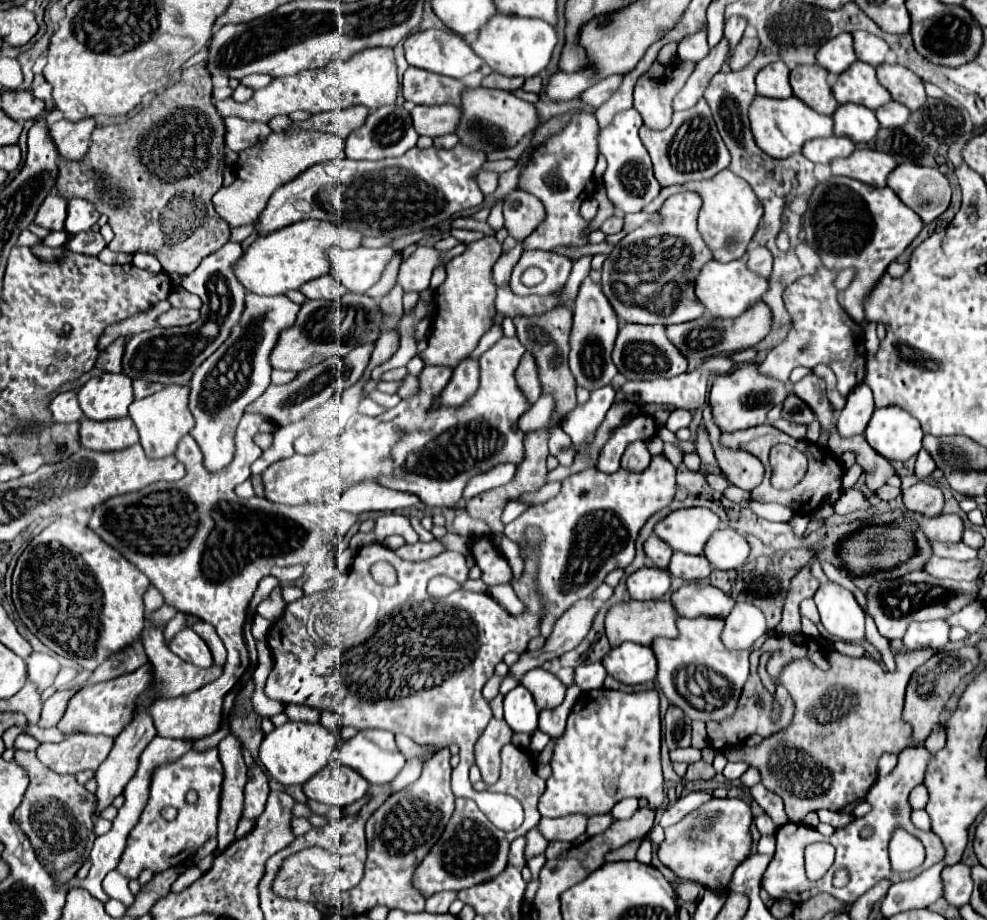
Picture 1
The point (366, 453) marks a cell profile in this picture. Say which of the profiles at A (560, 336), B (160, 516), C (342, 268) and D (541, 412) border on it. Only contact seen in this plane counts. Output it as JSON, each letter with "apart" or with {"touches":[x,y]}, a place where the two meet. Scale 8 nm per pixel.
{"A":{"touches":[521,343]},"B":{"touches":[277,502]},"C":"apart","D":{"touches":[519,417]}}

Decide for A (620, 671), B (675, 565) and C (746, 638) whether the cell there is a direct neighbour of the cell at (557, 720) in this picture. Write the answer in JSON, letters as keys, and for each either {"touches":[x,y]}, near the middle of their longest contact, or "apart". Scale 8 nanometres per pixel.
{"A":"apart","B":"apart","C":"apart"}

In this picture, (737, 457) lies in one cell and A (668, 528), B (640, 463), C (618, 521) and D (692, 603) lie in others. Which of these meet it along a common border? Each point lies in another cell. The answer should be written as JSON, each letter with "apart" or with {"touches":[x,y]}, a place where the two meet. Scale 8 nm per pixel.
{"A":"apart","B":"apart","C":"apart","D":"apart"}

